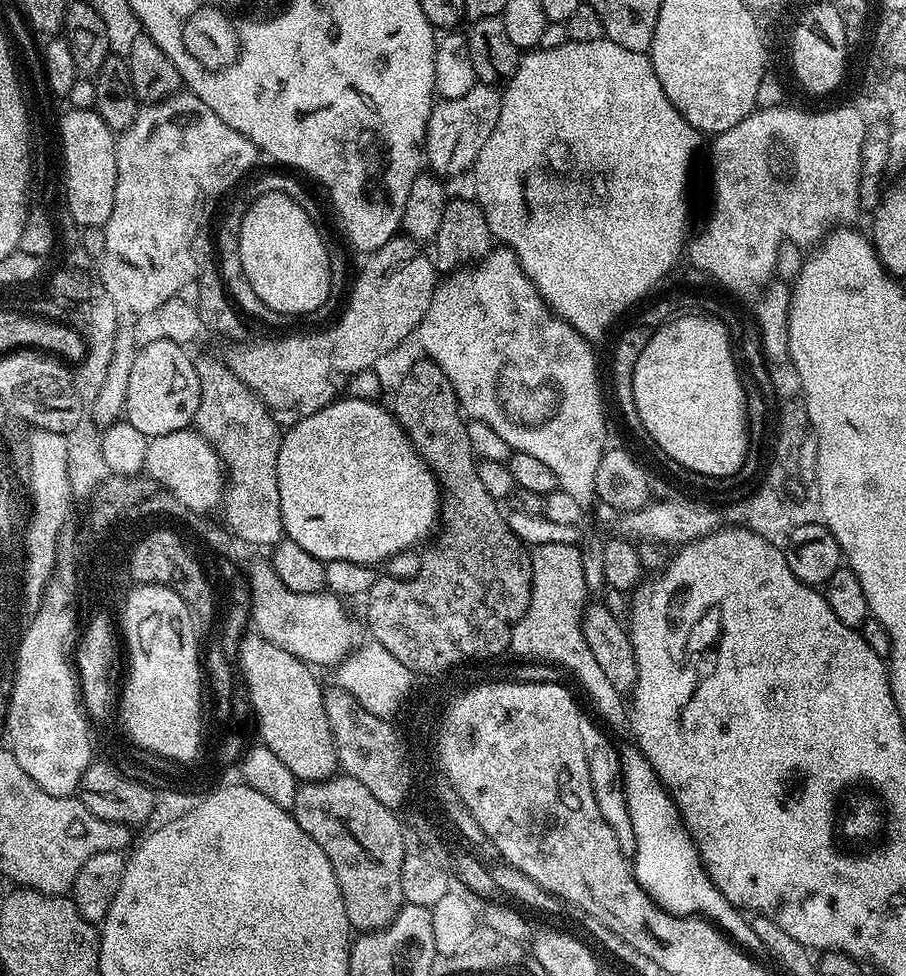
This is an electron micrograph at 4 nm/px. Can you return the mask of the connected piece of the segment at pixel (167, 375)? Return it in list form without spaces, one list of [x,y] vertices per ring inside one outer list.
[[[163,338],[152,340],[141,347],[134,358],[134,370],[130,370],[130,386],[126,386],[126,402],[124,416],[130,426],[142,430],[142,434],[149,438],[158,435],[172,434],[175,431],[187,429],[196,419],[198,402],[200,401],[200,383],[193,357],[187,356],[181,345]]]

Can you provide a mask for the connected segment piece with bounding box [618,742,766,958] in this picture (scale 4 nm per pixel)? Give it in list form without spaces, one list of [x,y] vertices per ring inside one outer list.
[[[634,742],[620,744],[620,781],[624,787],[626,810],[630,814],[630,826],[634,830],[634,859],[631,861],[636,880],[646,890],[646,894],[662,910],[675,916],[694,916],[703,918],[716,925],[727,934],[743,951],[753,958],[765,955],[762,938],[750,930],[748,916],[736,908],[714,886],[707,870],[700,860],[700,851],[692,841],[692,834],[685,826],[672,795],[664,789],[654,766],[642,754]]]

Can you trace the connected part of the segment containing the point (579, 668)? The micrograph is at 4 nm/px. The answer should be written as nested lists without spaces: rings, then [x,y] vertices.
[[[538,544],[531,549],[532,553],[532,593],[530,594],[530,606],[526,614],[516,625],[512,627],[511,655],[529,656],[532,662],[547,662],[552,666],[565,668],[576,675],[578,683],[584,687],[586,695],[592,699],[594,707],[600,711],[600,716],[608,724],[625,723],[626,704],[622,701],[622,694],[610,684],[606,675],[602,674],[597,659],[591,654],[589,646],[583,638],[581,628],[581,615],[586,608],[584,599],[588,596],[588,580],[584,577],[584,560],[580,557],[581,549],[574,544]]]

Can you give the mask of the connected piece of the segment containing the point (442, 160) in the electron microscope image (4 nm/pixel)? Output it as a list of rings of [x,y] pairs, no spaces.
[[[477,82],[470,94],[462,94],[462,98],[433,103],[422,145],[427,167],[429,164],[432,167],[429,169],[441,178],[460,176],[463,172],[465,175],[475,164],[478,154],[482,154],[482,146],[486,146],[490,134],[494,134],[498,114],[502,114],[502,92],[491,84]]]

